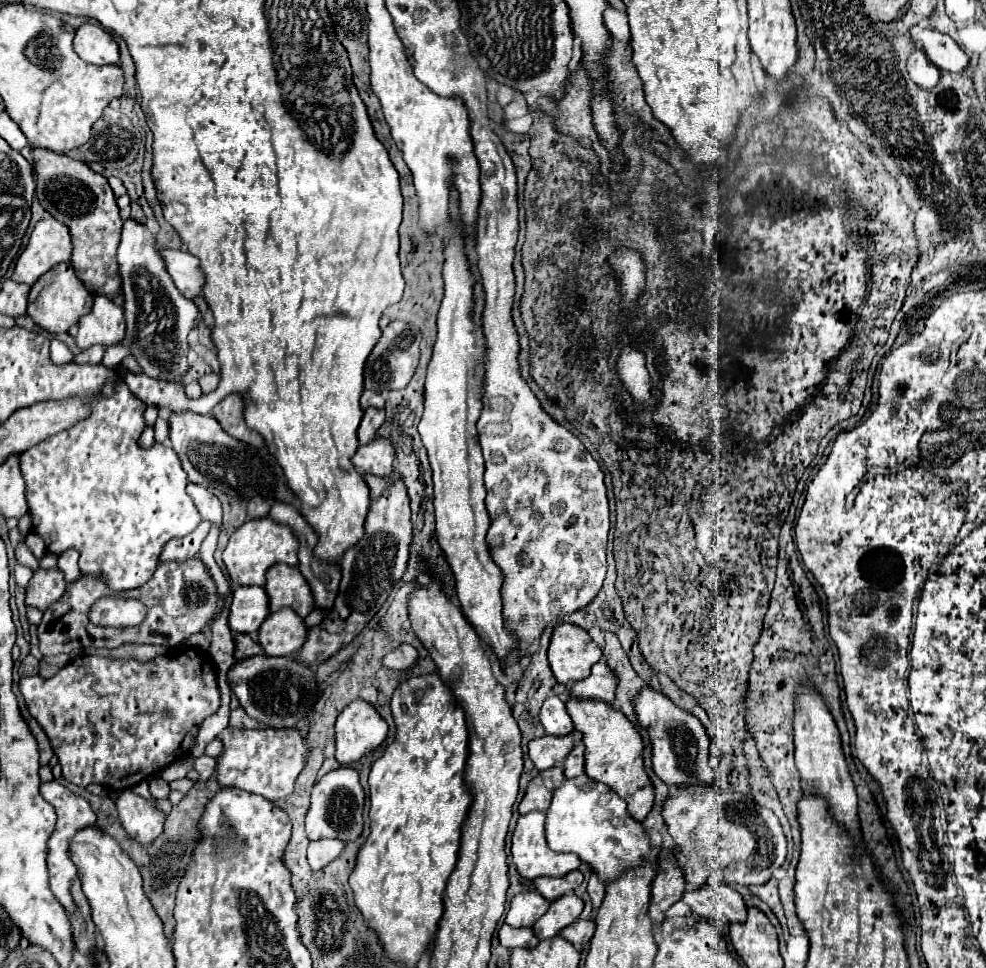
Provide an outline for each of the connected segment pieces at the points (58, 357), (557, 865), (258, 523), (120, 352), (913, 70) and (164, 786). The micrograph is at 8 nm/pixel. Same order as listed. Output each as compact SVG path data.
M57 339L51 341L51 361L57 363L57 365L63 365L63 363L69 363L73 361L73 353L69 351L69 347Z
M527 813L521 815L517 821L517 827L513 831L513 839L511 839L511 853L513 853L513 863L517 865L517 871L521 877L525 879L537 879L537 877L559 877L559 875L567 875L569 871L575 871L581 861L577 855L571 853L553 853L547 847L545 841L545 813Z
M263 517L263 519L247 521L231 535L227 549L223 551L223 561L227 565L227 573L233 583L237 583L237 585L265 585L267 567L271 567L275 563L297 565L299 563L297 551L299 551L299 539L293 535L291 527L277 523L269 517Z
M114 345L108 348L104 354L102 363L108 367L117 368L121 361L126 357L131 355L130 348L123 345Z
M915 49L907 61L907 71L919 87L935 87L935 83L941 77L941 71L927 59L927 55L921 49Z
M159 775L157 777L151 777L149 779L149 791L151 791L151 795L155 799L163 799L163 797L169 795L169 783L163 781Z

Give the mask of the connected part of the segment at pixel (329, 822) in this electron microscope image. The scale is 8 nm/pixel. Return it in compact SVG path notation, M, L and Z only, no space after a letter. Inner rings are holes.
M339 767L335 771L329 771L321 781L317 781L313 795L311 795L311 807L307 813L307 837L311 841L317 839L339 839L343 843L359 839L363 833L363 805L365 805L365 791L359 783L359 773L353 767Z

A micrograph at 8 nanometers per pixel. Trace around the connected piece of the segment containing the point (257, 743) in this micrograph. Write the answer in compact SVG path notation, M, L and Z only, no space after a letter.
M227 727L219 735L225 743L223 753L217 757L219 783L223 787L237 787L261 795L269 801L287 797L293 791L295 779L307 761L307 747L299 731L267 729L267 731L241 731Z

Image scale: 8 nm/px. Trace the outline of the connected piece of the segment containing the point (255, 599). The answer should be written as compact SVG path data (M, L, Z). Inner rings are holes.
M237 587L233 591L229 627L235 633L257 633L269 613L269 597L265 587Z

